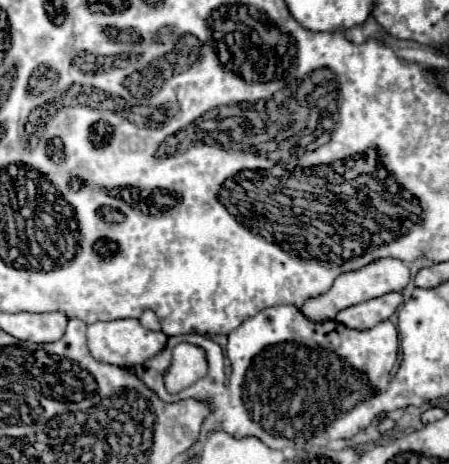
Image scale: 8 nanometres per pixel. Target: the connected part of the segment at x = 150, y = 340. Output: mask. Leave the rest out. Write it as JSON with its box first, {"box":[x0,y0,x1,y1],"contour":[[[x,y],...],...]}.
{"box":[92,318,166,368],"contour":[[[134,318],[112,320],[106,322],[106,350],[96,350],[92,356],[100,362],[128,368],[156,356],[164,348],[166,340],[164,332],[146,330]]]}

